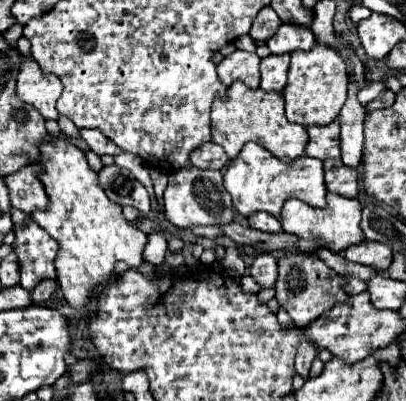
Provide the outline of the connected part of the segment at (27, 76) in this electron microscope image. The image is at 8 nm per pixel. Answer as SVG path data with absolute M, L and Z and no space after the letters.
M20 55L20 73L16 87L20 99L32 103L40 115L46 119L58 119L56 101L62 93L62 83L54 73L44 73L34 57Z

